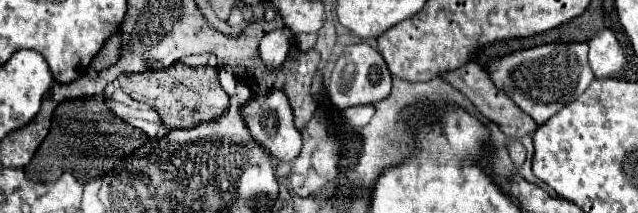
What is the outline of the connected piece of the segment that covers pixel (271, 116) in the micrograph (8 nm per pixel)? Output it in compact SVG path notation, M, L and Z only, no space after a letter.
M279 90L273 92L273 102L267 112L257 112L253 118L247 120L247 130L267 150L267 154L271 154L277 160L289 162L301 152L301 132L293 124L293 110L287 102L287 96Z

